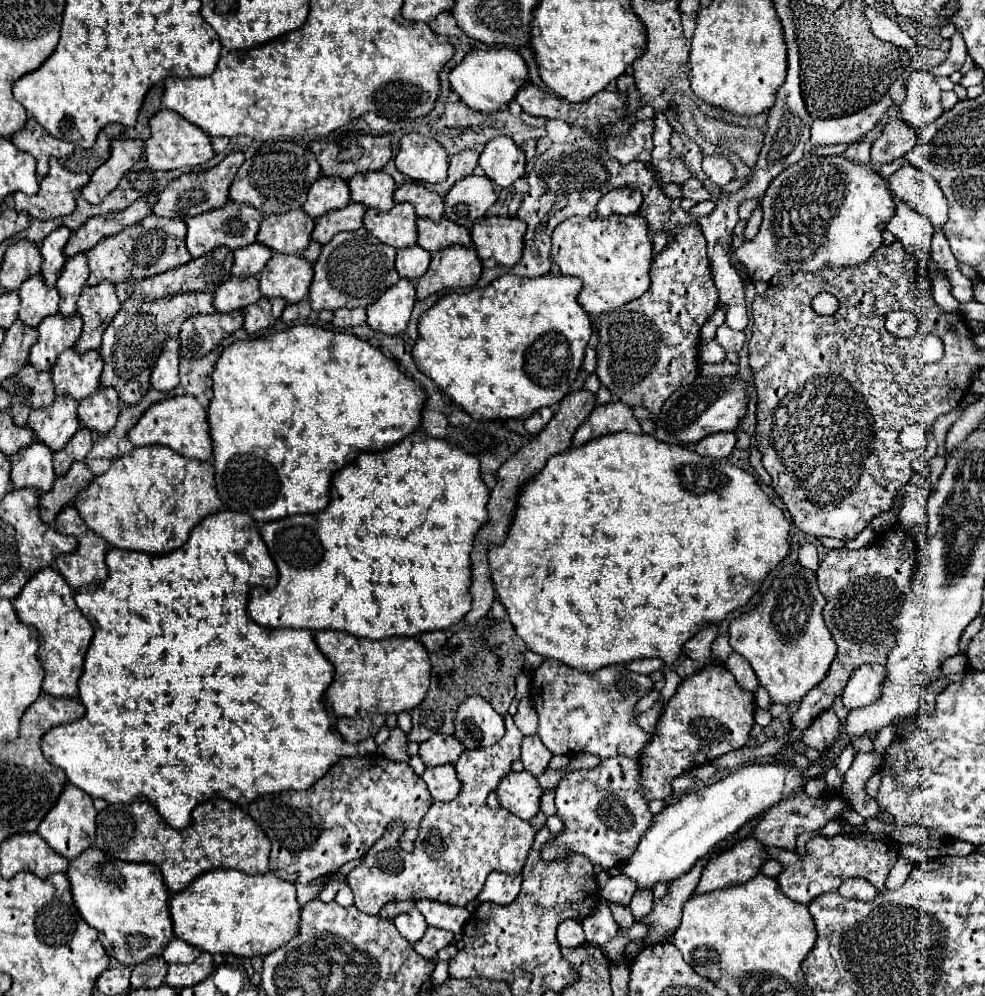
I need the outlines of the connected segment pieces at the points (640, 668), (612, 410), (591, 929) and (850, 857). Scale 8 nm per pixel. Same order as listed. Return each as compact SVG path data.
M644 658L644 660L634 660L634 662L628 662L626 668L632 670L632 672L638 672L638 674L650 674L654 670L658 670L662 666L662 660L660 658Z
M618 400L600 404L590 412L586 422L582 422L582 426L576 430L572 438L572 446L580 446L592 438L612 434L612 432L622 432L622 430L632 434L642 434L642 428L634 418L632 408Z
M600 898L598 906L592 910L592 914L584 918L582 926L584 926L588 944L602 948L608 940L612 940L618 934L620 926L612 916L612 904L614 904L612 900Z
M852 832L838 836L816 834L806 842L804 854L786 848L766 848L766 854L784 866L782 874L776 876L780 890L794 902L808 906L824 892L836 892L844 880L854 876L866 878L878 892L886 890L884 882L898 860L898 842L882 832Z

